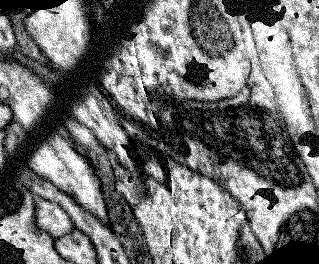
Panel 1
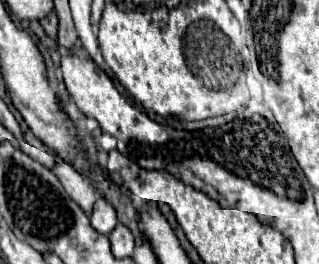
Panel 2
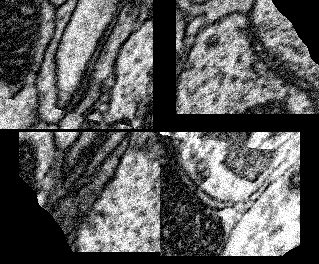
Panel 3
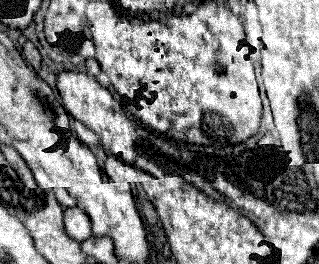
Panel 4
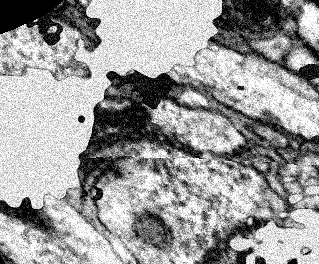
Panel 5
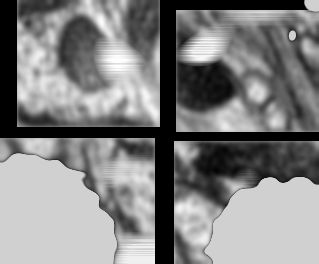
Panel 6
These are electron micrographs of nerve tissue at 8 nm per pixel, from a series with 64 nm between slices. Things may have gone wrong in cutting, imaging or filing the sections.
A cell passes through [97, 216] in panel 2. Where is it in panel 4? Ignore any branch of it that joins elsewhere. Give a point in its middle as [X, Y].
[78, 227]

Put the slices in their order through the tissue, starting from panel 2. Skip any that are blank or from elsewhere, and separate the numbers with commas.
2, 6, 3, 1, 5, 4

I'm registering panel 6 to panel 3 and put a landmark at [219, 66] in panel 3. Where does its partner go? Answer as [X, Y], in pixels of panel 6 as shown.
[148, 195]

